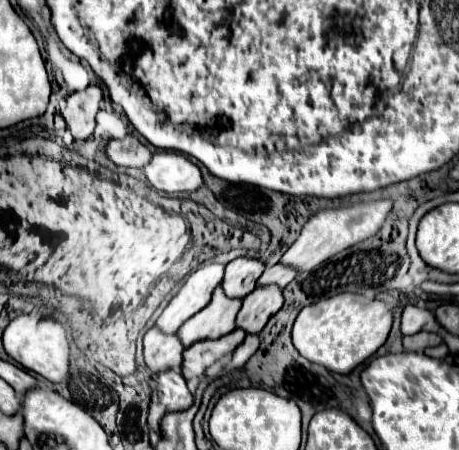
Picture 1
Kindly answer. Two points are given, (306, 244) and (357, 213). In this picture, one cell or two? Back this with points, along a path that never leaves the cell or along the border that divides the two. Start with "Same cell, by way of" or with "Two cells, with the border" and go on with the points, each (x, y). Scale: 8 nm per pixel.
Same cell, by way of (330, 226)

